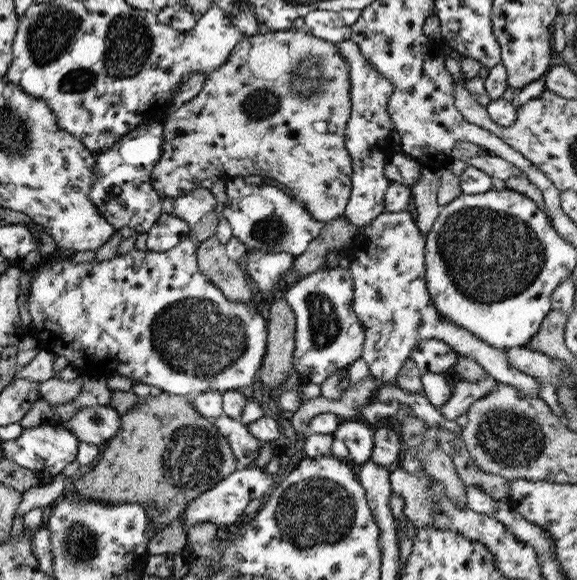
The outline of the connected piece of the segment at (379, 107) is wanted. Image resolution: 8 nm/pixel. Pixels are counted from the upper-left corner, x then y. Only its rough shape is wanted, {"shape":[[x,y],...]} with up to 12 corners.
{"shape":[[360,56],[348,67],[344,147],[351,190],[342,216],[360,231],[384,209],[384,166],[396,151],[392,85]]}

